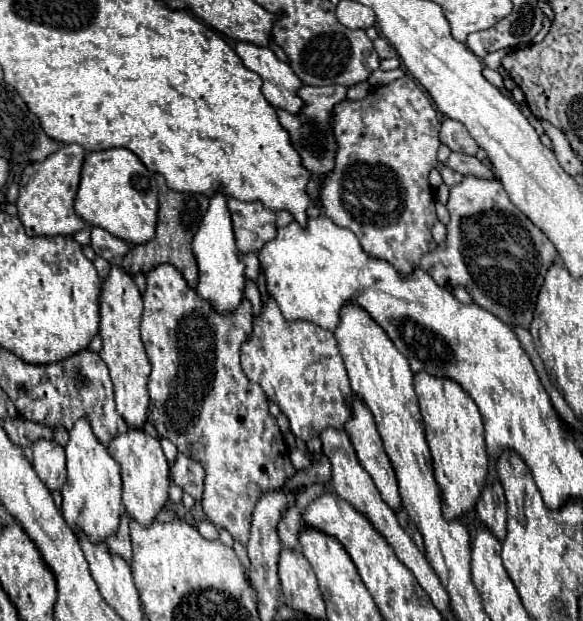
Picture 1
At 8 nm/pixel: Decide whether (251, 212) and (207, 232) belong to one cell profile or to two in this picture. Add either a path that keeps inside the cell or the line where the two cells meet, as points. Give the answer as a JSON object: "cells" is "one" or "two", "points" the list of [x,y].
{"cells":"two","points":[[227,198],[227,206],[231,213],[231,220],[233,223],[236,245],[238,246],[238,249],[243,254],[246,255]]}

